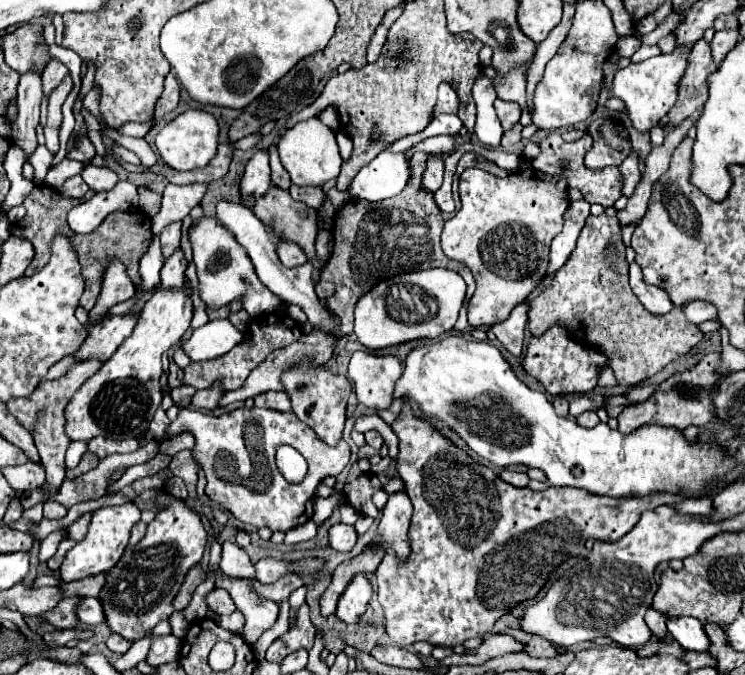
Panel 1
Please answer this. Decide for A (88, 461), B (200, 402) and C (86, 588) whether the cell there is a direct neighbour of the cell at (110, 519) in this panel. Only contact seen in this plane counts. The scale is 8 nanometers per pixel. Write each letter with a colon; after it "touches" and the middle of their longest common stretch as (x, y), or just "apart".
A: apart
B: apart
C: touches (85, 577)

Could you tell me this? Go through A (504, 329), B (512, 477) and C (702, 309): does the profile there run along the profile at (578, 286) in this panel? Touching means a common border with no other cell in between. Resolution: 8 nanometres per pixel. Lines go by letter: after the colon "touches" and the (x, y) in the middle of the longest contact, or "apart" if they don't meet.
A: touches (528, 313)
B: apart
C: touches (686, 317)

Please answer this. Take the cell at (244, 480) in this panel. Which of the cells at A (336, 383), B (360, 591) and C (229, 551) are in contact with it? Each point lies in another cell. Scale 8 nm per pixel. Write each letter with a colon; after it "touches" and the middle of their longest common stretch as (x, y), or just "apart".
A: touches (314, 431)
B: apart
C: apart

